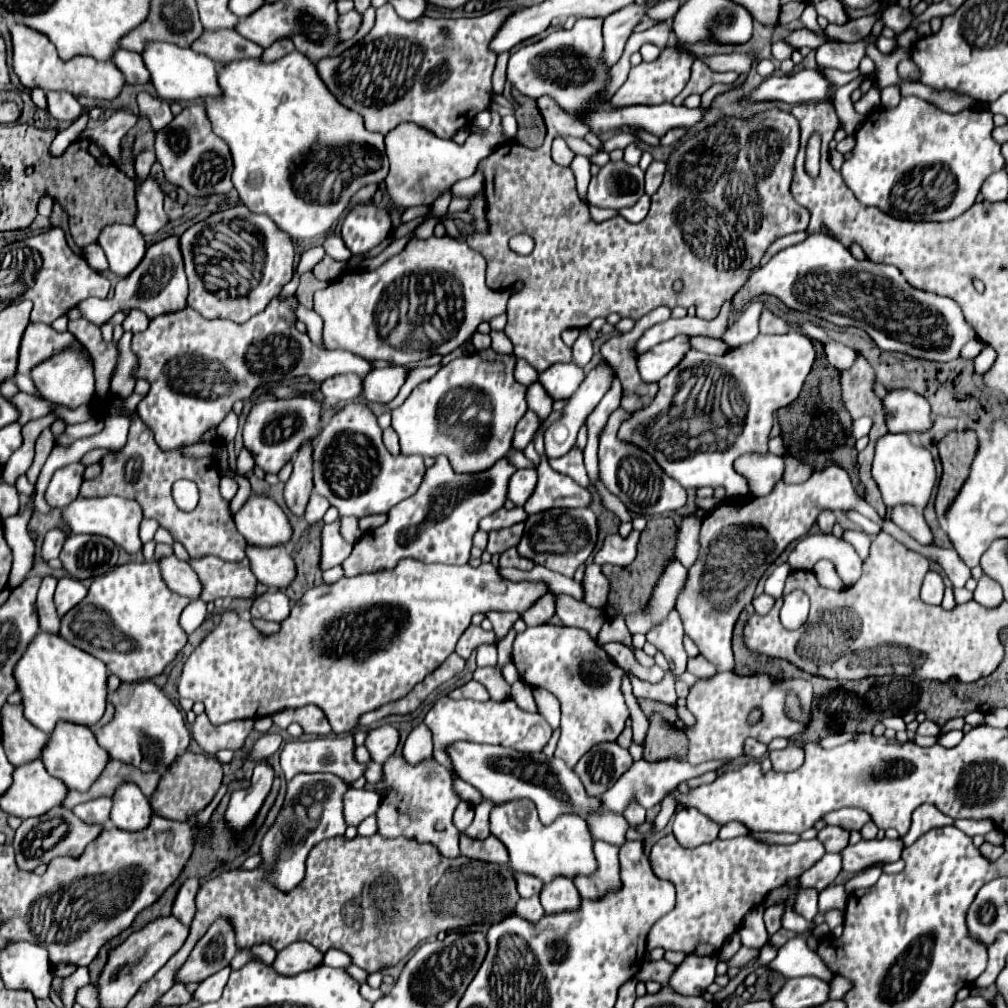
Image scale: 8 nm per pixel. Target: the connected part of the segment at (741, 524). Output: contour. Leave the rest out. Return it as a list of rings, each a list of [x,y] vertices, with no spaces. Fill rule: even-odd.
[[[836,464],[820,472],[814,472],[810,480],[802,484],[786,484],[784,480],[780,480],[766,496],[748,496],[746,502],[742,500],[740,504],[724,502],[722,506],[714,508],[710,514],[704,516],[700,528],[698,558],[688,568],[686,584],[676,598],[676,610],[682,618],[684,632],[700,648],[700,654],[704,654],[718,668],[718,672],[734,670],[732,630],[740,612],[746,608],[746,604],[752,602],[758,580],[792,540],[798,540],[808,534],[810,526],[816,522],[818,512],[822,508],[856,510],[862,516],[870,518],[872,522],[880,524],[883,531],[904,546],[934,560],[952,580],[954,588],[962,588],[966,580],[972,576],[970,568],[960,564],[960,558],[954,550],[944,550],[938,546],[922,546],[896,524],[886,518],[880,518],[878,512],[856,494],[848,478],[848,472]],[[828,484],[832,484],[832,488],[826,494]]]

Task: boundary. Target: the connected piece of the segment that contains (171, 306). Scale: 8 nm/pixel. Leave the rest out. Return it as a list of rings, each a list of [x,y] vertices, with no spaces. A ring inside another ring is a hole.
[[[166,238],[154,246],[148,248],[146,256],[138,264],[134,272],[130,272],[126,278],[122,278],[116,284],[116,292],[112,298],[86,298],[76,308],[80,310],[80,316],[96,326],[106,324],[118,310],[132,310],[138,308],[148,314],[148,318],[170,314],[186,308],[186,296],[188,296],[188,282],[182,268],[182,254],[178,248],[178,238]]]

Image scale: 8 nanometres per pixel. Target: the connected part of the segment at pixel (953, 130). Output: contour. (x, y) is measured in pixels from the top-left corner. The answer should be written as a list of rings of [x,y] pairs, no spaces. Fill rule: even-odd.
[[[904,96],[896,108],[876,108],[864,118],[854,134],[856,144],[840,172],[864,206],[876,206],[894,218],[912,222],[954,220],[974,204],[982,182],[1006,164],[1000,154],[1000,144],[992,138],[992,130],[994,122],[988,110],[968,108],[958,114],[948,114],[918,96]]]

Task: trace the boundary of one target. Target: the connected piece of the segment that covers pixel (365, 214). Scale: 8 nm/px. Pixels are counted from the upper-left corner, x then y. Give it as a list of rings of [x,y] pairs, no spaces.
[[[374,202],[356,204],[342,222],[342,240],[356,256],[376,248],[392,232],[390,214]]]

